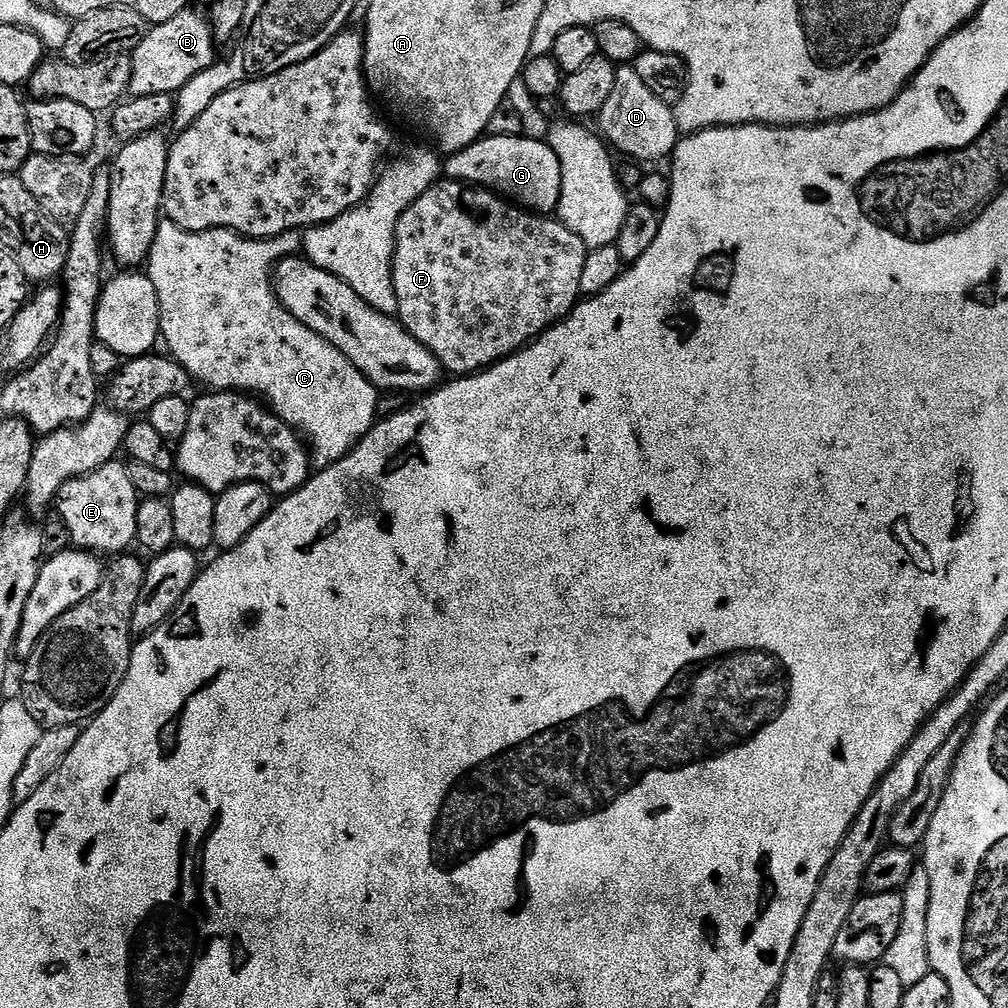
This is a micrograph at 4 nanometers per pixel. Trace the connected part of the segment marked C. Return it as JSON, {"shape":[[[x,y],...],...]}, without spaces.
{"shape":[[[164,218],[161,219],[154,234],[154,246],[146,261],[146,275],[150,278],[150,282],[154,282],[154,290],[158,294],[160,334],[166,336],[171,359],[177,360],[188,371],[189,377],[195,383],[197,380],[198,383],[205,384],[203,386],[205,389],[217,392],[238,392],[266,402],[272,415],[290,425],[297,434],[301,433],[305,441],[310,442],[313,438],[312,430],[318,426],[318,412],[324,412],[324,461],[322,462],[325,467],[328,467],[348,455],[355,448],[357,441],[361,440],[376,423],[380,392],[332,343],[326,342],[313,331],[301,329],[297,319],[290,315],[277,299],[272,283],[272,271],[276,264],[286,257],[297,255],[301,251],[299,248],[302,244],[302,237],[300,232],[286,231],[280,235],[271,236],[268,240],[250,240],[240,235],[239,232],[232,232],[229,228],[211,228],[205,232],[183,232],[177,224]]]}

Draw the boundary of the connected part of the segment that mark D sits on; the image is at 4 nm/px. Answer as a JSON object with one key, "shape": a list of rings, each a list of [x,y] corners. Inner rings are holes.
{"shape":[[[617,67],[614,88],[606,98],[598,117],[598,132],[617,153],[629,156],[632,160],[664,160],[671,157],[682,133],[676,125],[673,105],[662,102],[638,78],[635,67]]]}

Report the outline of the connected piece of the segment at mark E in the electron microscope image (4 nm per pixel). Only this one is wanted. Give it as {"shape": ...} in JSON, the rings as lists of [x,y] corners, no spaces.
{"shape":[[[113,462],[85,476],[73,476],[56,495],[54,508],[66,526],[69,541],[77,549],[112,558],[127,553],[135,545],[140,502],[141,497],[136,495],[127,467]]]}

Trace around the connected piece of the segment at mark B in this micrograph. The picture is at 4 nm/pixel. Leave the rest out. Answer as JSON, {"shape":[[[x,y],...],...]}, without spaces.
{"shape":[[[185,10],[179,12],[161,24],[149,27],[146,38],[131,52],[132,73],[130,74],[130,92],[132,96],[179,92],[194,74],[206,70],[218,59],[218,45],[212,39],[212,28],[207,15],[202,11]]]}

